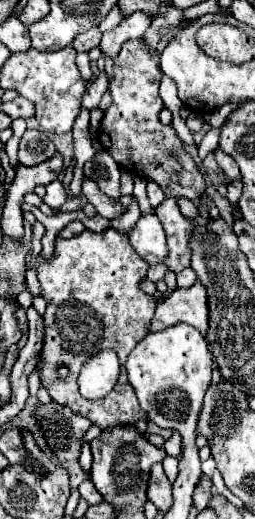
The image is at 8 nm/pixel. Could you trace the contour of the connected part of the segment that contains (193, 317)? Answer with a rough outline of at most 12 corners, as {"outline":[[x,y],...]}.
{"outline":[[197,281],[157,305],[151,331],[189,323],[207,335],[207,289]]}

